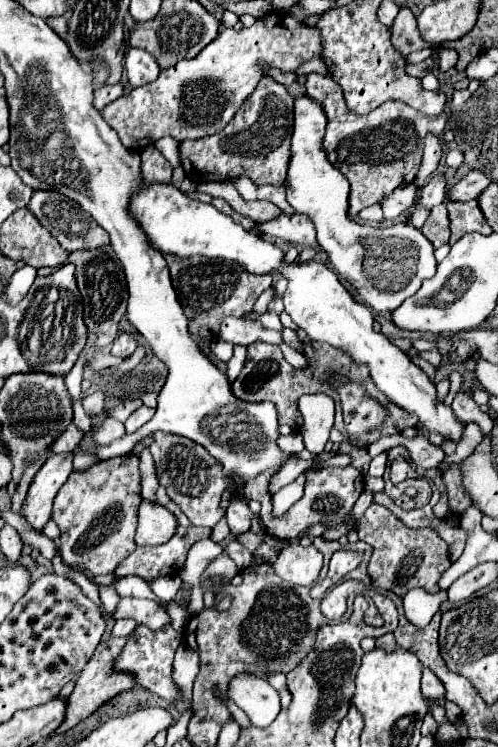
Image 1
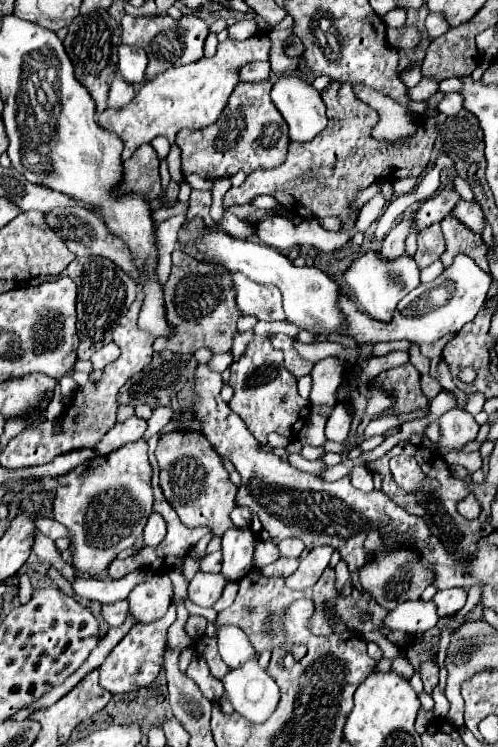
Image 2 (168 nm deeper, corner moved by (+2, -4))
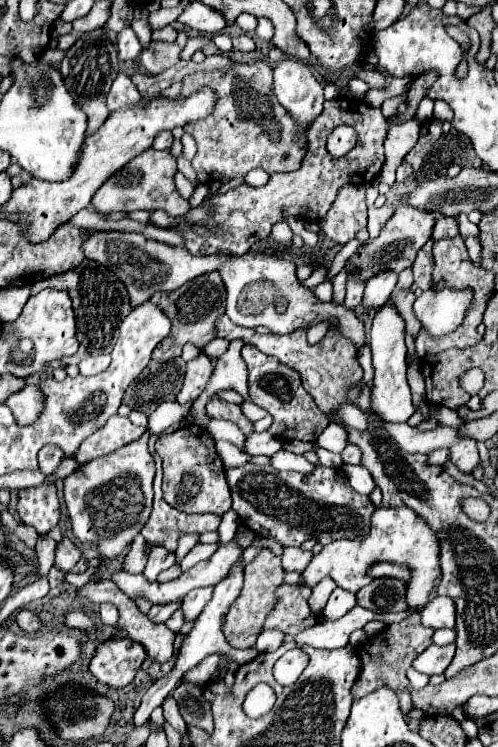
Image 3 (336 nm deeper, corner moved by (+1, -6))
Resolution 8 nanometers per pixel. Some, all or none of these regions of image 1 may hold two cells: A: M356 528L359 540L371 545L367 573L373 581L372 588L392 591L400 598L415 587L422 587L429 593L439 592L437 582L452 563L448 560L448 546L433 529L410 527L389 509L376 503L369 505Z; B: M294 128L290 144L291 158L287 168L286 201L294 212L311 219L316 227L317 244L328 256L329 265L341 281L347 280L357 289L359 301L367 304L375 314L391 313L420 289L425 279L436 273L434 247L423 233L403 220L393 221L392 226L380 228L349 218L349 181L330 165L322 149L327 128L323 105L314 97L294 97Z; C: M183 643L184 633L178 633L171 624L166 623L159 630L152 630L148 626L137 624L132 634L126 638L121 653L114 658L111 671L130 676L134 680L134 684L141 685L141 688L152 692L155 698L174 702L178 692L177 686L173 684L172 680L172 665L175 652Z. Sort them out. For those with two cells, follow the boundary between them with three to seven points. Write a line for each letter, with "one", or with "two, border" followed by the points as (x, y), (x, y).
A: one
B: one
C: one

